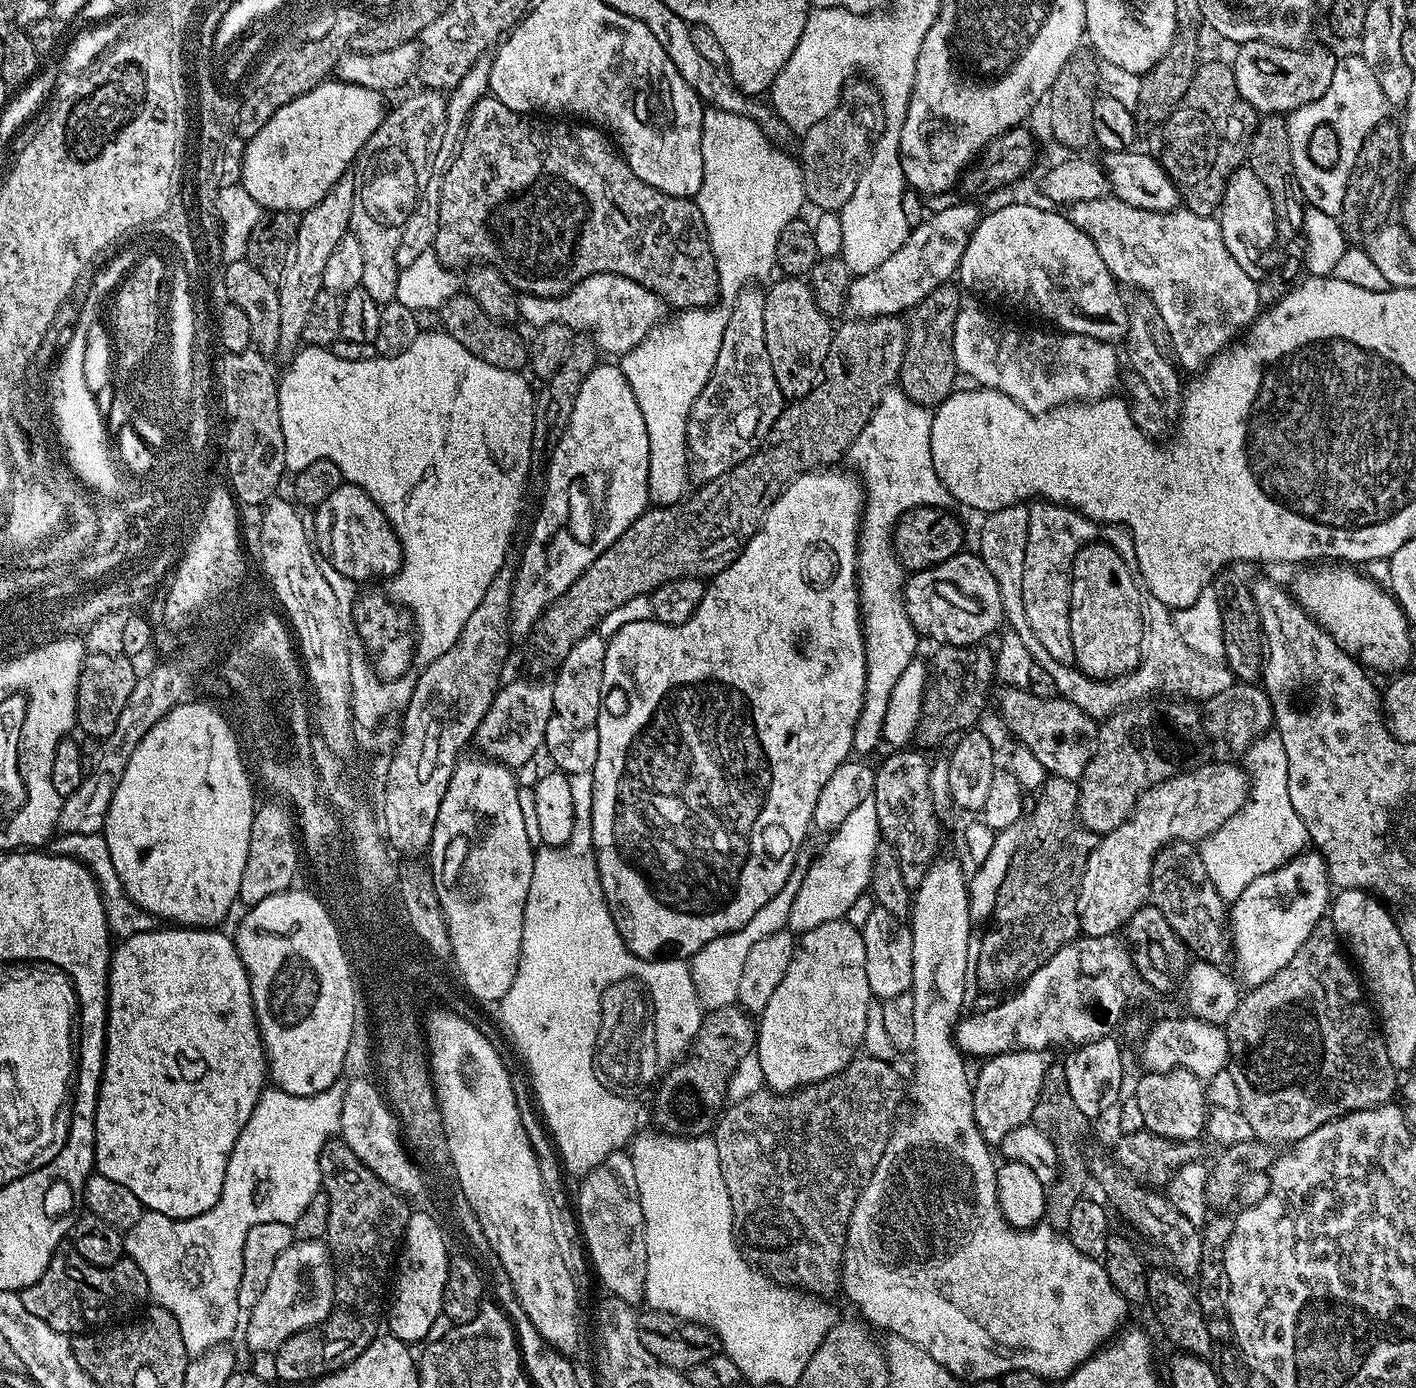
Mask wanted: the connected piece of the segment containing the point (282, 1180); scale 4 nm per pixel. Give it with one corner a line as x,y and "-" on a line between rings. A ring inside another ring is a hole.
340,1082
330,1085
326,1090
322,1090
313,1096
295,1096
294,1094
286,1094
281,1088
275,1086
265,1087
263,1094
260,1095
258,1102
254,1106
254,1114
250,1114
250,1122
246,1122
246,1126
242,1126
242,1134
238,1134
238,1142
234,1142
234,1150
230,1154
230,1162
226,1166
226,1182
222,1182
222,1194
215,1206
210,1210
206,1210
206,1214
198,1214
194,1218
186,1218
185,1220
166,1218
166,1214
146,1210
138,1218
138,1222
134,1222
134,1226
127,1229
124,1236
124,1250
127,1259
133,1260
138,1266
138,1270
142,1270
142,1274
146,1274
149,1297
159,1307
170,1310
170,1314
174,1314
174,1318
182,1332
182,1342
186,1346
189,1357
198,1357
214,1346
231,1341
230,1338
232,1331
236,1328
236,1323
238,1323
237,1328
241,1323
242,1310
238,1306
238,1282
242,1282
242,1246
246,1242
248,1231
262,1222
274,1222
275,1220
292,1225
298,1216
302,1214
302,1210
309,1205
310,1198
313,1198
316,1192
321,1191
320,1155
329,1140
333,1139
340,1131
343,1097
344,1084

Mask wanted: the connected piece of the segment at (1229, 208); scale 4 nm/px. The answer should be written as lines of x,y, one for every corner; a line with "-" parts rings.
1241,166
1234,170
1234,174
1230,174
1230,182
1222,194
1218,219
1226,250
1234,254
1234,262
1238,262
1238,266
1242,266
1250,278
1259,281
1266,272
1266,268
1260,265
1260,259
1277,243
1276,215
1270,190
1266,190
1266,185
1258,178
1258,174
1254,174
1252,168

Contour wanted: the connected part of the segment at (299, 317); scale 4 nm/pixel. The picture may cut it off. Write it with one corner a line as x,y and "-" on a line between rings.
345,174
342,178
338,178
338,182
334,182
334,186
326,194
326,198
322,198
322,202
318,202
313,208
307,208
300,216
296,240
292,243
292,250
288,253
278,281
281,318
278,352
285,358
291,357
301,347
306,330
306,318
310,318
314,298
318,298
318,294
322,291
322,269
326,267
334,246
338,246
338,242
342,242
342,238
349,235
355,193
355,175

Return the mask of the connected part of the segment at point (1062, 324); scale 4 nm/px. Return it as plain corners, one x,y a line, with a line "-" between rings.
1004,204
989,216
988,213
981,215
962,254
959,287
976,292
980,284
985,284
994,295
1005,296
1010,303
1049,320
1053,329
1109,342
1123,341
1128,335
1130,312
1125,297
1124,300
1120,297
1118,281
1110,274
1106,262
1102,262
1102,254
1098,254
1088,235
1078,230
1063,211
1052,211
1056,212
1035,208
1032,204

